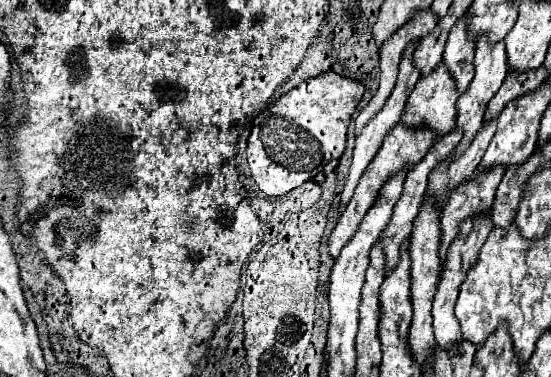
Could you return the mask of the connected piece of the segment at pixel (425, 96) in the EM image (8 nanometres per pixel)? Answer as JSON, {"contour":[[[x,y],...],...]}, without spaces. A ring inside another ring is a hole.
{"contour":[[[440,62],[432,74],[422,76],[416,82],[416,86],[414,86],[414,90],[406,102],[406,112],[402,116],[402,122],[408,124],[410,128],[420,126],[420,124],[430,126],[432,130],[438,132],[438,136],[436,136],[436,140],[438,140],[442,134],[450,132],[456,126],[456,100],[458,98],[460,98],[460,92],[456,88],[456,82],[452,80],[452,74],[448,72],[446,64]]]}

